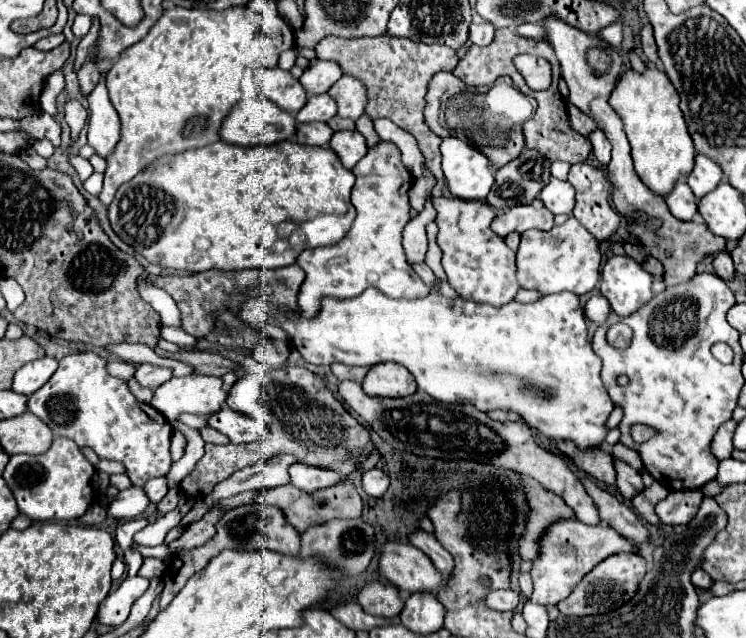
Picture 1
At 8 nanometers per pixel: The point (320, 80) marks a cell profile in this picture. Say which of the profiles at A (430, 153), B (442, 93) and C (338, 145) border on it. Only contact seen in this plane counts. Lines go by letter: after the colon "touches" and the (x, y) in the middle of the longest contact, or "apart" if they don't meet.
A: touches (332, 61)
B: apart
C: apart

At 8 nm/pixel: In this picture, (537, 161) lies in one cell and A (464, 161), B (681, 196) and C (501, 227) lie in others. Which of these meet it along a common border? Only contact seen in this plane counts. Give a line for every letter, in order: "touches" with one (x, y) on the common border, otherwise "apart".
A: touches (492, 186)
B: apart
C: touches (515, 205)

